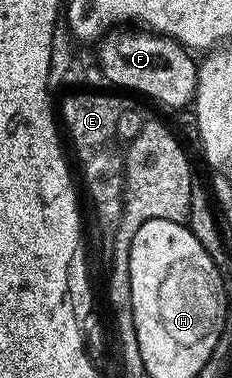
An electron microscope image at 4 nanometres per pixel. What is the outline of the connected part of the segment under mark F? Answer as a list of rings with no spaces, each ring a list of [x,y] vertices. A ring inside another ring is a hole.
[[[113,29],[99,40],[99,47],[100,71],[116,86],[113,88],[137,91],[164,107],[184,107],[187,103],[189,106],[195,100],[197,60],[191,59],[189,48],[181,47],[167,35],[158,35],[147,29]]]

